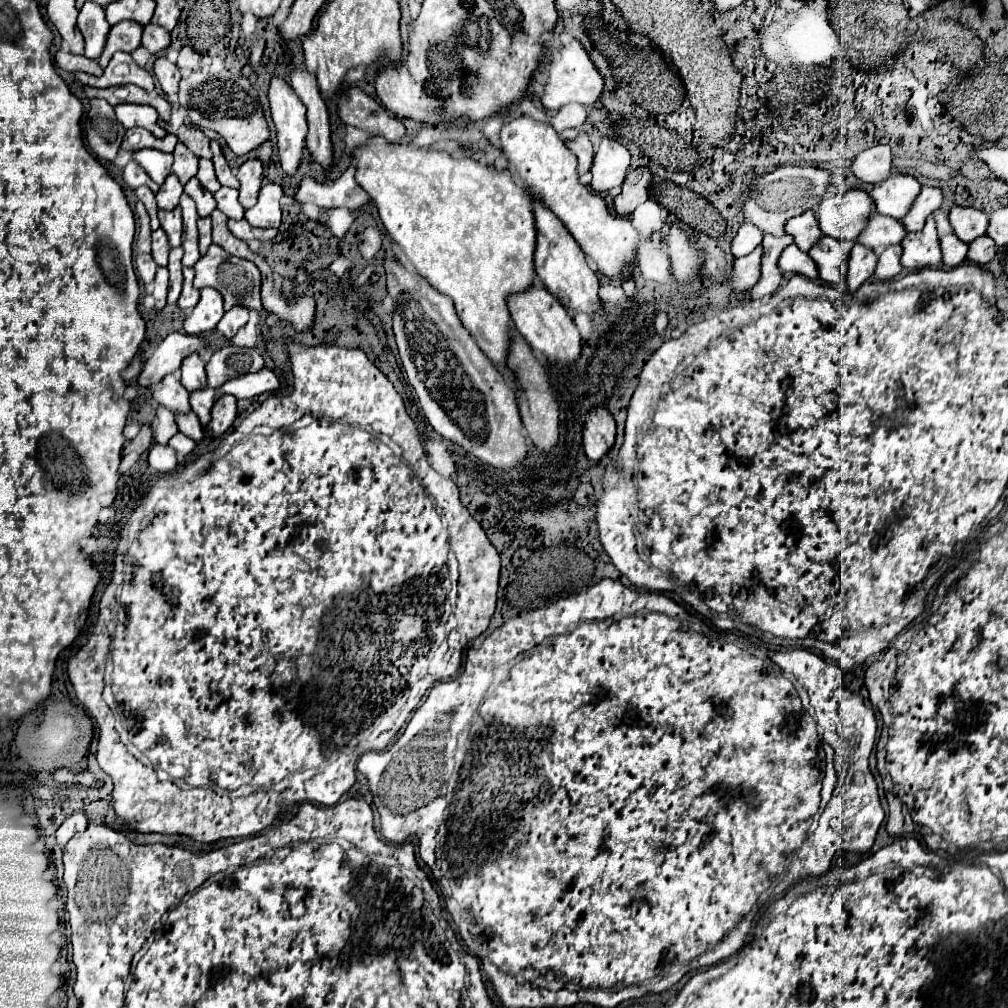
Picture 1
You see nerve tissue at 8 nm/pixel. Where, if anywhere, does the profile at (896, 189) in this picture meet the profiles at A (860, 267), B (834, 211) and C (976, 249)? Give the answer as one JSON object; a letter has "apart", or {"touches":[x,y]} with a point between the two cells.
{"A":"apart","B":{"touches":[872,201]},"C":"apart"}

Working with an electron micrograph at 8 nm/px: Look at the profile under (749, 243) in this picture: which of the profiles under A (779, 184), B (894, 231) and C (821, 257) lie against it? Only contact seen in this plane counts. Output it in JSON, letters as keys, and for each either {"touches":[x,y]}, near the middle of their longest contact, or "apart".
{"A":{"touches":[755,226]},"B":"apart","C":"apart"}

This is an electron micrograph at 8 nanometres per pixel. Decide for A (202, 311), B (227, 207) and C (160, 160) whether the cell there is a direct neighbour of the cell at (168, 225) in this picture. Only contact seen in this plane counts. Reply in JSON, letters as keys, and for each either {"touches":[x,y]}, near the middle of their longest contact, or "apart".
{"A":"apart","B":"apart","C":"apart"}

